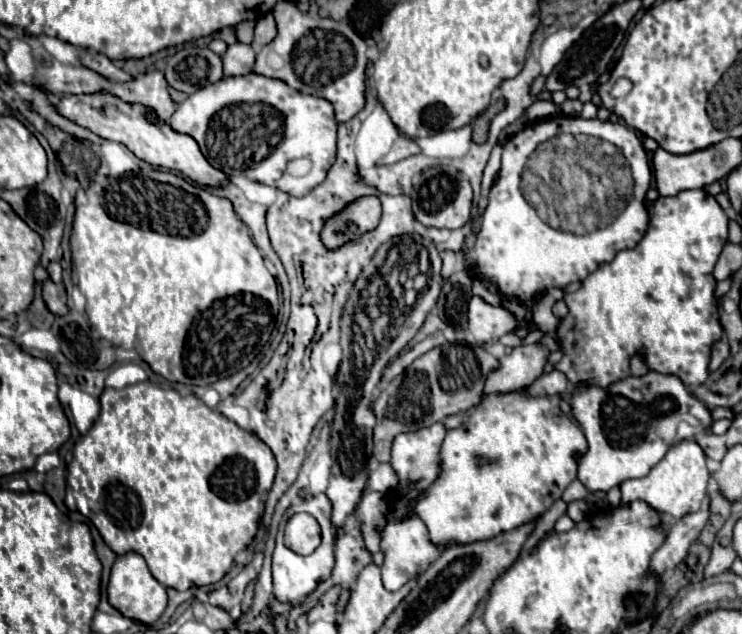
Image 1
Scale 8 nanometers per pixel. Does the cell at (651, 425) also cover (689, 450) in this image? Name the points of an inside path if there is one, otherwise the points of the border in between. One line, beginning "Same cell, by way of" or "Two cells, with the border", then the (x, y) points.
Two cells, with the border (620, 486), (625, 480), (642, 478), (648, 475), (652, 467), (655, 467), (674, 445), (679, 445), (682, 441), (693, 440)

